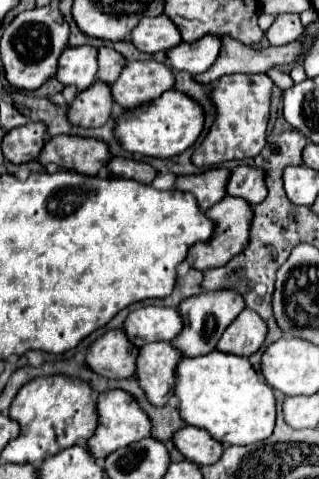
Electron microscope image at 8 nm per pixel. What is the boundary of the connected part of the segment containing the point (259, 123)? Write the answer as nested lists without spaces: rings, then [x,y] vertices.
[[[229,74],[211,86],[211,98],[217,108],[217,120],[207,132],[201,146],[193,152],[197,168],[217,166],[229,160],[253,158],[265,146],[265,132],[269,122],[269,100],[273,80],[267,74]]]

